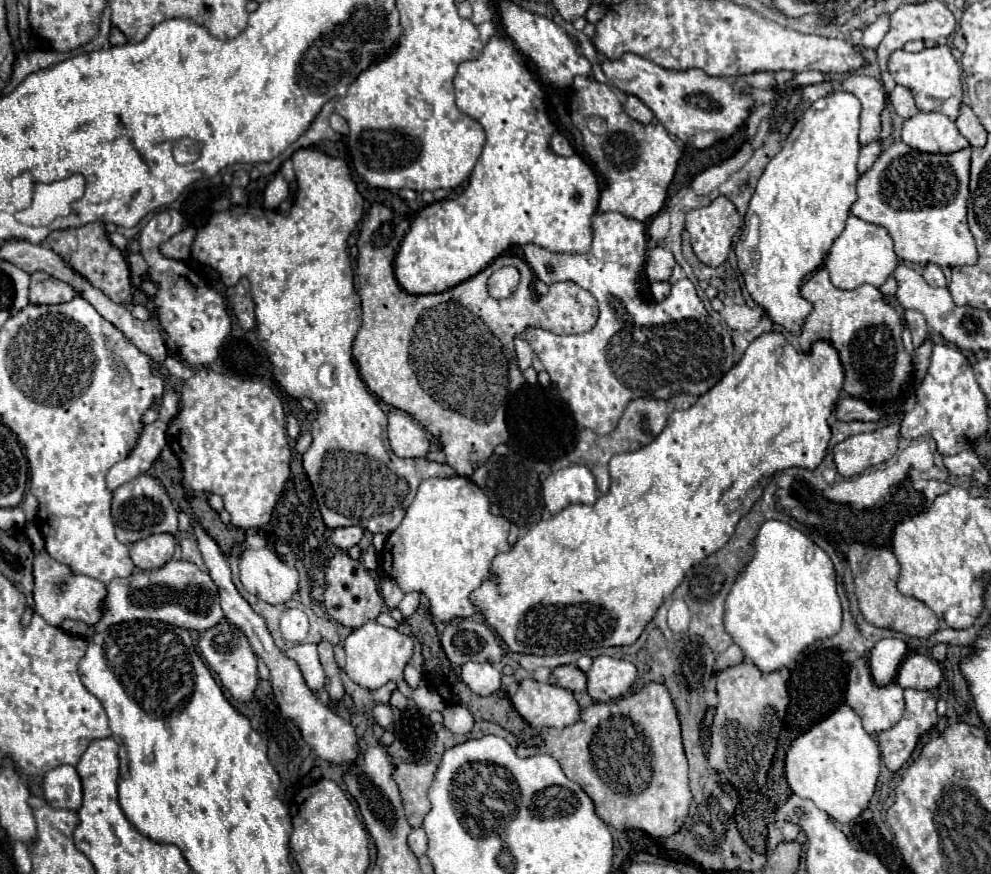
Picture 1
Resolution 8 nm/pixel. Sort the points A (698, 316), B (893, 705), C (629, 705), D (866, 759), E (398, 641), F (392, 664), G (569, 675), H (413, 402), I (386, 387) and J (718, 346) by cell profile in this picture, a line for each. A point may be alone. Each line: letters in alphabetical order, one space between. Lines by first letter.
A J
B
C
D
E F
G
H I

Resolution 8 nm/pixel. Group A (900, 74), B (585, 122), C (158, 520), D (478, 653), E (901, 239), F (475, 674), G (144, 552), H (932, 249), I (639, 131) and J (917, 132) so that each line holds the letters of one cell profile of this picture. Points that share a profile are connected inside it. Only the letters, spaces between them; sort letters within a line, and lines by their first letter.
A
B I
C
D
E H
F
G
J

